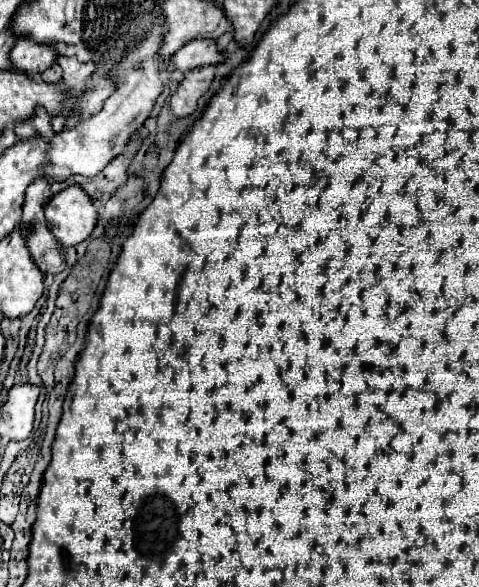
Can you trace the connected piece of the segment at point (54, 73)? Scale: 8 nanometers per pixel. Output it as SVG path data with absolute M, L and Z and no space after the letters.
M54 64L52 68L44 70L44 72L40 74L40 78L42 78L44 82L50 82L50 84L56 84L56 82L60 82L60 80L62 80L62 68L60 68L58 64Z

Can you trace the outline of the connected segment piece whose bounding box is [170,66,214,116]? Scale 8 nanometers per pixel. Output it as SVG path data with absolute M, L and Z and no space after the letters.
M204 66L186 72L178 90L170 98L172 112L176 116L190 116L198 106L198 98L210 88L212 80L214 80L214 66Z

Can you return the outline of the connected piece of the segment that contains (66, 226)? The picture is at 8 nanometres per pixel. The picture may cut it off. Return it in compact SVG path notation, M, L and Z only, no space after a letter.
M80 186L58 192L44 208L46 222L56 240L68 248L84 242L96 226L96 206Z

